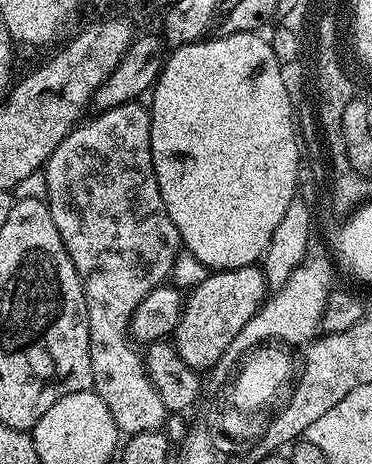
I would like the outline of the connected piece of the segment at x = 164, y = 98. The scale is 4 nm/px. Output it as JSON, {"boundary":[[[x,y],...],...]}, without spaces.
{"boundary":[[[238,32],[228,36],[222,34],[216,36],[216,40],[204,38],[196,44],[186,44],[174,49],[164,59],[159,77],[155,79],[149,93],[151,157],[161,198],[169,210],[169,218],[173,218],[173,226],[177,226],[182,247],[192,252],[209,270],[244,268],[255,264],[267,251],[269,242],[273,238],[273,230],[277,230],[281,218],[285,218],[285,210],[289,210],[292,200],[296,199],[295,187],[299,184],[299,156],[301,158],[301,140],[297,135],[297,108],[293,100],[291,104],[291,92],[283,81],[284,69],[274,57],[270,39],[259,32]]]}

